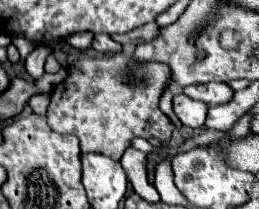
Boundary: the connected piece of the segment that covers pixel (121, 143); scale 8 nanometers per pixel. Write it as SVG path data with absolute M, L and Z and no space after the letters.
M120 52L114 56L102 56L102 58L80 58L74 64L70 64L66 72L68 76L64 78L64 82L60 82L52 90L52 102L48 106L46 118L54 132L74 134L80 140L80 148L84 154L100 152L104 156L110 156L112 160L120 160L124 150L132 144L134 138L146 138L146 140L154 138L162 142L170 140L174 132L174 124L158 108L160 96L170 84L170 68L166 68L166 64L156 60L140 62L140 60L134 60L130 52Z

